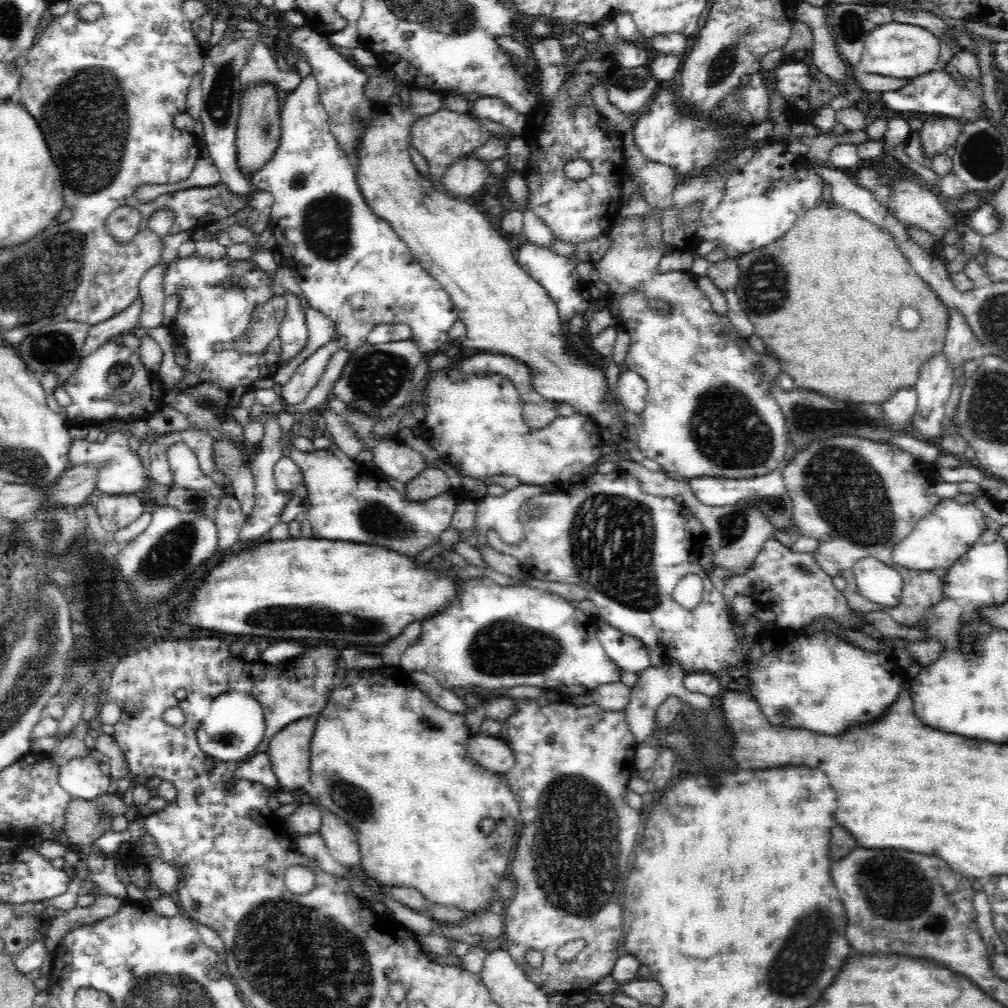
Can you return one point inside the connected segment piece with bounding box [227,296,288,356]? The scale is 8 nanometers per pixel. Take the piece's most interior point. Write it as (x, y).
(263, 326)

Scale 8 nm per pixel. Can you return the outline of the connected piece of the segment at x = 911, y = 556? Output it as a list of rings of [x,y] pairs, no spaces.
[[[950,499],[943,502],[895,547],[893,560],[909,570],[933,571],[938,568],[950,570],[958,560],[974,546],[980,533],[986,529],[982,521],[984,513],[974,504],[956,504]]]

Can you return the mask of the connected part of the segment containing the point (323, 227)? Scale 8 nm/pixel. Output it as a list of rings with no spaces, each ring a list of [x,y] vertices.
[[[311,75],[301,80],[294,93],[286,97],[284,106],[279,112],[279,119],[278,148],[272,159],[264,164],[264,168],[252,174],[251,186],[254,190],[274,195],[269,230],[274,234],[276,248],[284,257],[284,265],[292,270],[292,276],[301,287],[303,297],[309,302],[308,307],[330,320],[330,324],[335,328],[336,337],[312,352],[295,369],[288,382],[277,389],[282,408],[277,413],[268,415],[262,422],[260,452],[250,466],[254,473],[255,504],[239,535],[240,540],[244,542],[252,540],[256,542],[256,539],[268,533],[271,527],[280,523],[280,514],[288,495],[276,487],[273,468],[277,460],[283,456],[284,449],[289,447],[289,443],[282,441],[284,429],[279,414],[288,412],[292,406],[306,400],[310,390],[320,382],[330,358],[340,350],[354,352],[364,346],[368,333],[380,324],[406,324],[411,328],[409,340],[422,352],[439,352],[448,347],[448,332],[459,319],[456,305],[442,289],[441,284],[422,268],[419,260],[392,230],[390,223],[373,213],[365,203],[355,179],[353,160],[346,156],[336,143],[335,136],[330,130],[328,113],[320,103],[317,81]]]

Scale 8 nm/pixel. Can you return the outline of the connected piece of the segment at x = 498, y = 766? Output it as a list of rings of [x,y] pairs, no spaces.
[[[470,733],[465,745],[467,755],[490,772],[506,774],[514,766],[511,748],[501,739]]]

